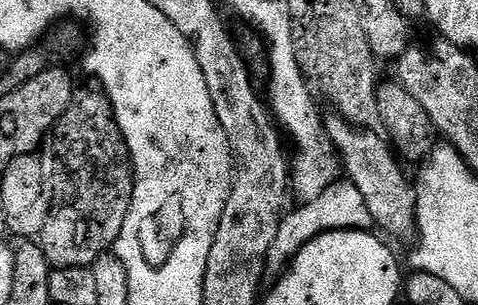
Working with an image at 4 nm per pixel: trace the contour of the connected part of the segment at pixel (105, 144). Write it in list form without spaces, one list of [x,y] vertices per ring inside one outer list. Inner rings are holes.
[[[80,86],[76,90],[69,109],[55,122],[41,147],[43,172],[51,193],[51,212],[37,242],[52,268],[90,267],[97,257],[108,254],[119,240],[125,217],[131,208],[131,194],[135,188],[131,155],[119,132],[111,103],[102,90],[92,87]]]

